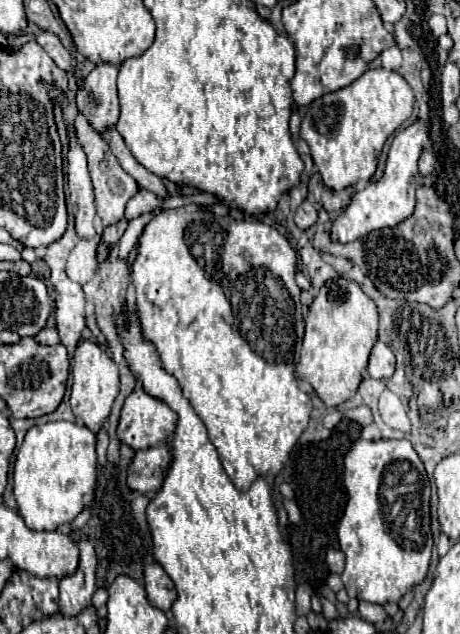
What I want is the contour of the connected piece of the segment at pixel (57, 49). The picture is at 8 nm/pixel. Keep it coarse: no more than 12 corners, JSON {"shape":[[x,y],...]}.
{"shape":[[42,31],[36,41],[60,69],[70,71],[70,53],[58,35]]}

